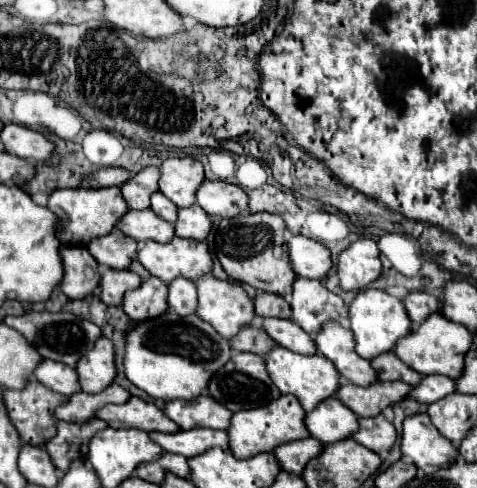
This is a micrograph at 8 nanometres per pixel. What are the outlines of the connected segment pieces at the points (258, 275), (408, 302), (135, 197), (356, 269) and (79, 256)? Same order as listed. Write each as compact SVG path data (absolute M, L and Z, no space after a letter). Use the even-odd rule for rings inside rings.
M260 211L246 217L222 219L214 233L214 253L230 279L238 283L248 283L256 291L290 295L296 275L292 275L292 267L288 267L284 231L286 225L282 217L274 213Z
M410 291L404 299L404 309L412 321L412 325L420 325L430 313L440 311L440 299L426 291Z
M144 167L132 179L128 179L120 189L130 209L148 209L150 195L158 191L160 171L158 167Z
M356 239L344 251L340 251L336 265L340 287L344 291L360 291L368 287L368 283L382 271L378 255L378 245L372 239Z
M62 247L60 249L60 259L64 267L64 277L60 281L60 291L70 297L70 299L82 299L90 293L100 283L100 271L98 263L94 257L90 257L86 247ZM90 279L92 279L92 289L90 289Z

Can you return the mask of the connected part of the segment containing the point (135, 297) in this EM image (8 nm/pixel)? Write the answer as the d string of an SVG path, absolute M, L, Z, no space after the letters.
M148 277L142 281L138 289L126 291L122 309L128 317L132 317L132 321L150 319L152 315L162 315L168 309L166 295L168 295L166 283L156 277Z

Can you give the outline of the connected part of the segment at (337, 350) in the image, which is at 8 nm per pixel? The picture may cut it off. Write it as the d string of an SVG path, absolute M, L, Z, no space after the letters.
M324 321L312 339L316 351L328 357L346 381L354 385L368 385L376 381L376 371L370 367L370 361L356 355L350 329L342 327L336 321Z

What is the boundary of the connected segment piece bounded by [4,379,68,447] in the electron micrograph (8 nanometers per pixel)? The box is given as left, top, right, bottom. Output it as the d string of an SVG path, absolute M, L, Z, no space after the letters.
M30 379L24 389L4 389L4 405L22 443L42 447L54 433L54 409L64 403L64 395L54 393L36 379Z

